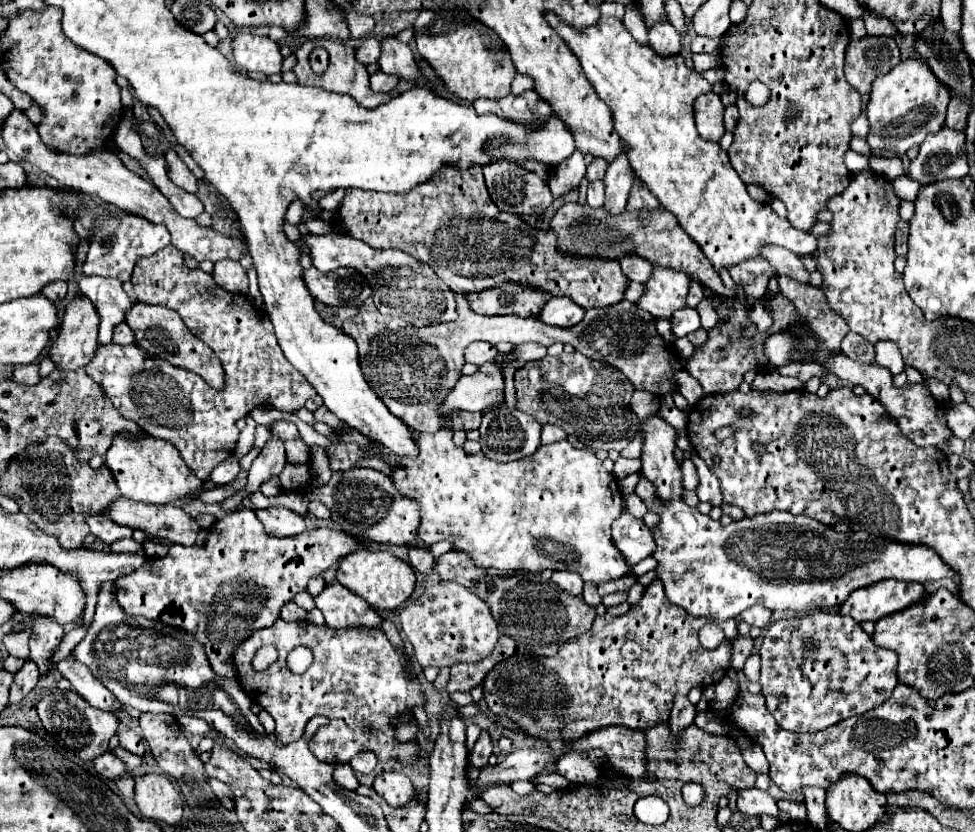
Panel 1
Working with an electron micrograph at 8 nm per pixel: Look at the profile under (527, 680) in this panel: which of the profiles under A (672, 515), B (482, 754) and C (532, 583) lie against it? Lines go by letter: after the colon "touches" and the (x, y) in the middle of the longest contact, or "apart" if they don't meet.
A: touches (678, 604)
B: apart
C: touches (537, 654)

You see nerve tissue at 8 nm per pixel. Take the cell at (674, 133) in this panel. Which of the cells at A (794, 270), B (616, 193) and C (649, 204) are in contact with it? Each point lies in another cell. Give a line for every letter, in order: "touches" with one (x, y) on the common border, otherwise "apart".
A: touches (781, 247)
B: touches (630, 163)
C: touches (651, 193)

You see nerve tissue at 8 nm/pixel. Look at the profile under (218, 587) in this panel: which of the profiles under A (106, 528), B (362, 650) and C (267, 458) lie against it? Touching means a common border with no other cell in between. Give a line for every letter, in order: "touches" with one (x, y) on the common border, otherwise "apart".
A: apart
B: touches (244, 640)
C: touches (235, 509)

